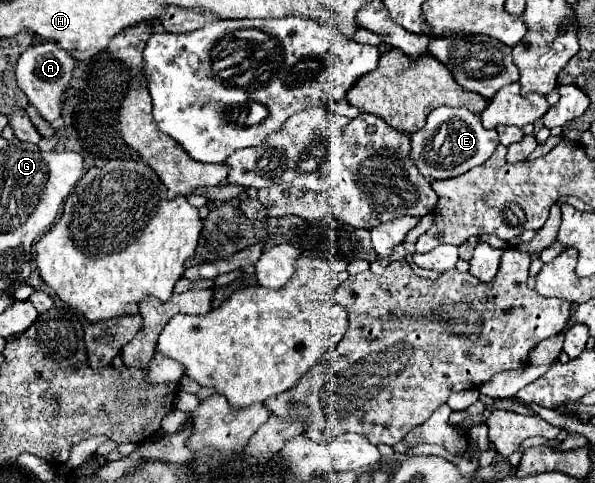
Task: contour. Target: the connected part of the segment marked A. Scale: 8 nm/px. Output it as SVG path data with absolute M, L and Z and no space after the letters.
M38 42L30 46L16 64L16 78L18 86L22 92L28 96L30 104L38 108L38 112L48 120L54 122L62 116L62 102L64 102L64 92L70 86L72 80L72 68L74 68L74 58L64 52L58 44L52 42Z

